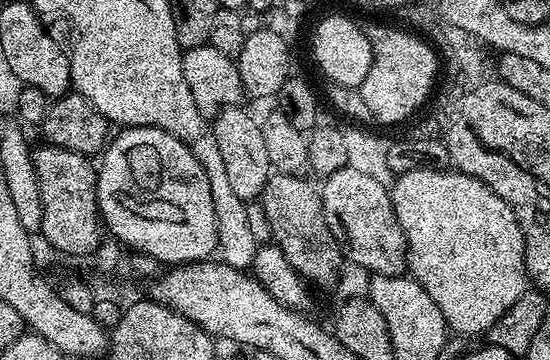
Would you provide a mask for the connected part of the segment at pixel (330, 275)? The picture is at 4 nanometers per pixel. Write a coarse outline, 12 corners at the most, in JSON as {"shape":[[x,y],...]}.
{"shape":[[273,172],[258,201],[271,240],[313,286],[342,245],[308,177]]}

